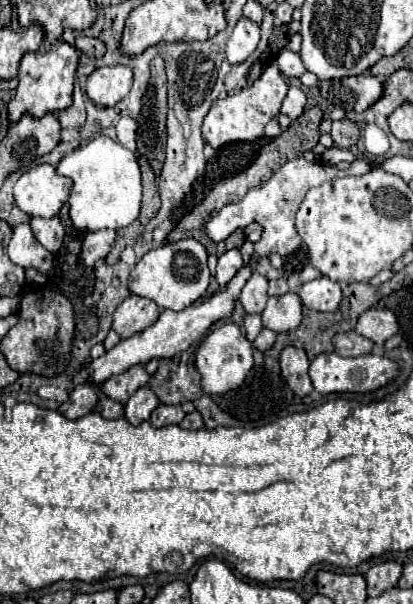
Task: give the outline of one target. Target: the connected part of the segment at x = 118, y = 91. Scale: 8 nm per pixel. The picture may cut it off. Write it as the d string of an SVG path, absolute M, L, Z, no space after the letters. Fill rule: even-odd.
M127 66L97 68L89 78L85 92L95 106L115 106L131 90L133 72Z

